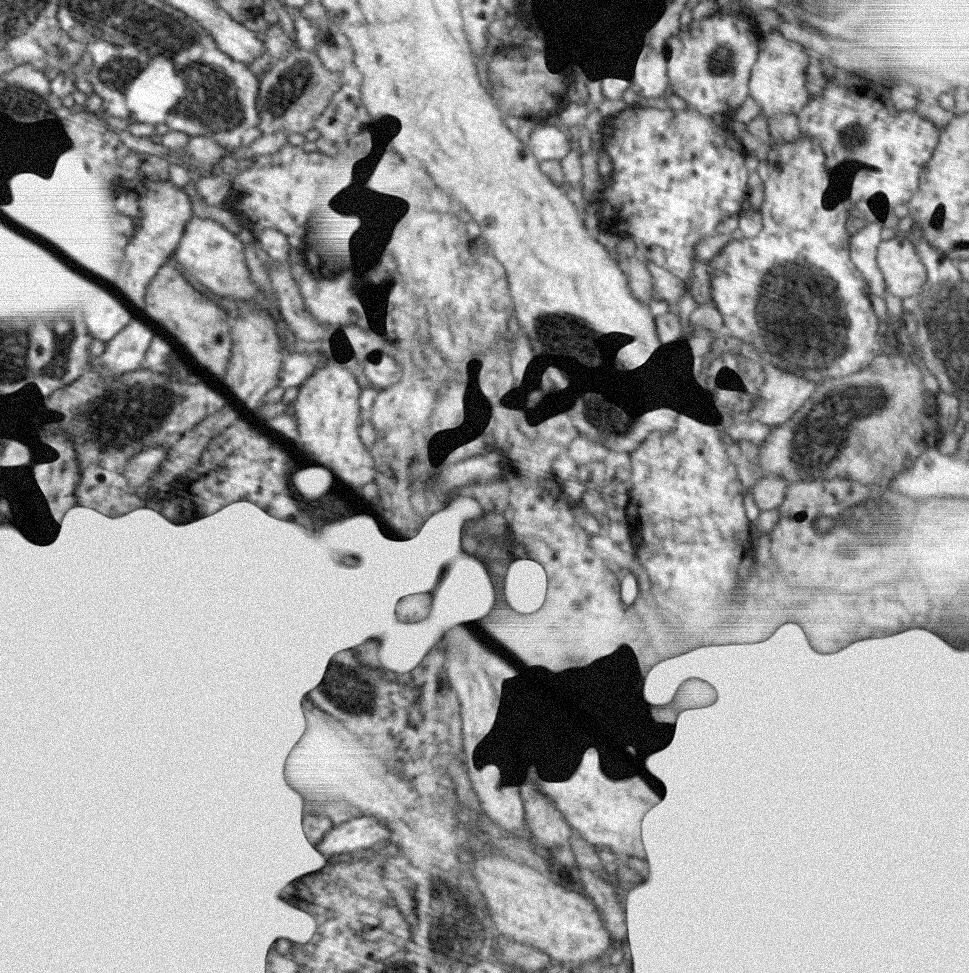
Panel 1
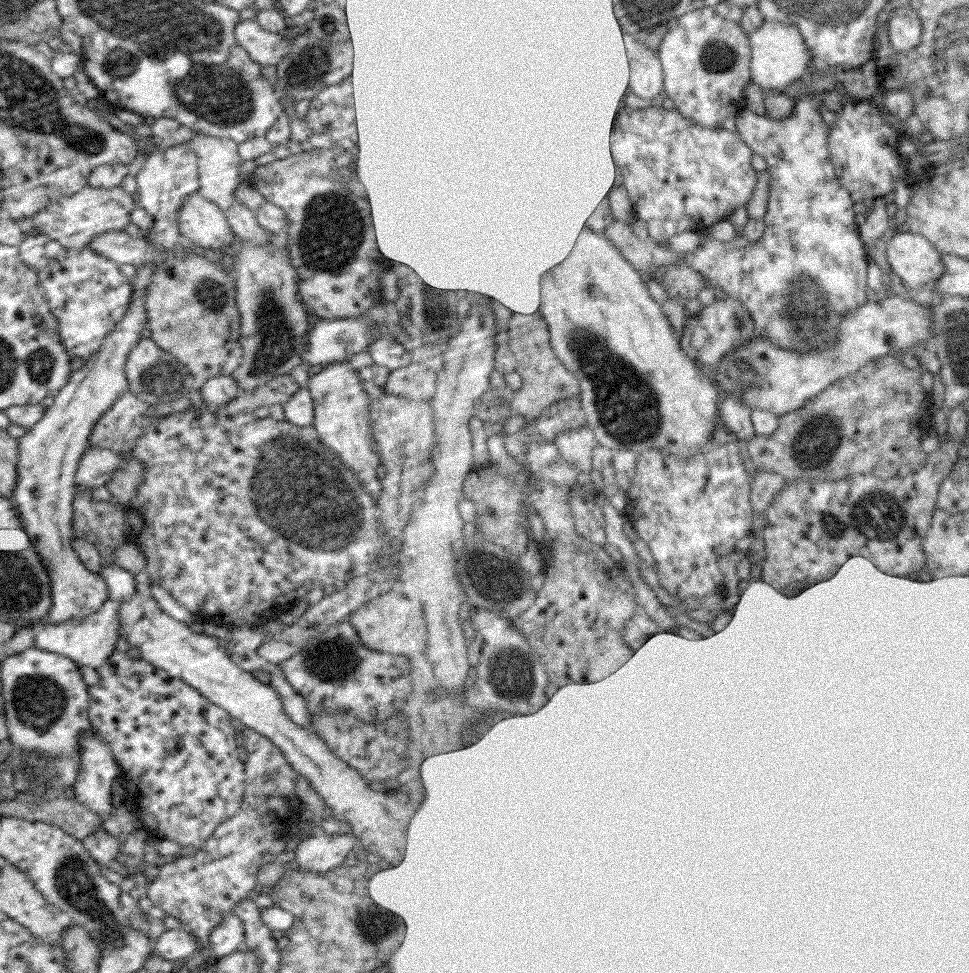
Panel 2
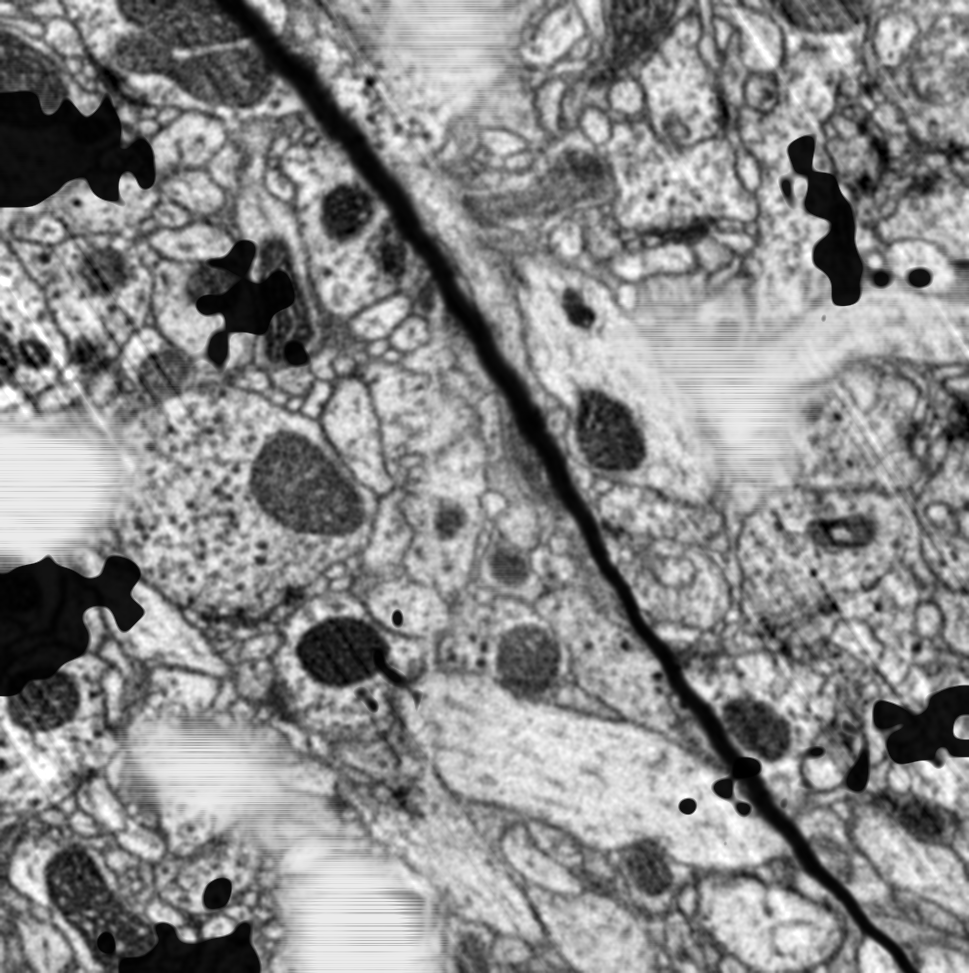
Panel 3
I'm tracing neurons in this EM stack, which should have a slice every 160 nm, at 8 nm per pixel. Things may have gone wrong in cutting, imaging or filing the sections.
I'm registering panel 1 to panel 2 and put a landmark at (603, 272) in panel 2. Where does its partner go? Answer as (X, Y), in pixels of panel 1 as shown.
(598, 278)

